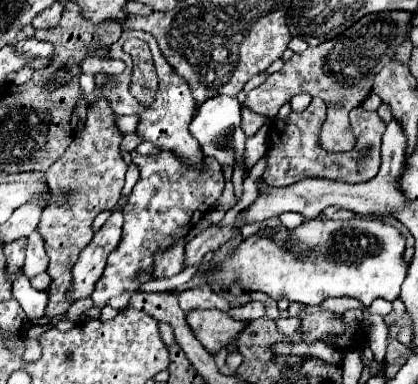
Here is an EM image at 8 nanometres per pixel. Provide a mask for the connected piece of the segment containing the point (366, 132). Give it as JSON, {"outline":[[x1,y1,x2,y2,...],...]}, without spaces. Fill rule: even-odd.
{"outline":[[313,99,309,107,301,113,291,111,287,121,271,121,269,129,269,149,267,149,267,167,263,171,263,181,271,187,287,187,297,183,303,177,319,175,345,183,363,183,377,175,381,165,381,135,385,131,383,119,375,111,365,111,361,105,351,109,349,119,353,133,357,137,357,147,349,153,327,153,319,147,319,131,325,121,327,105,321,99]]}

